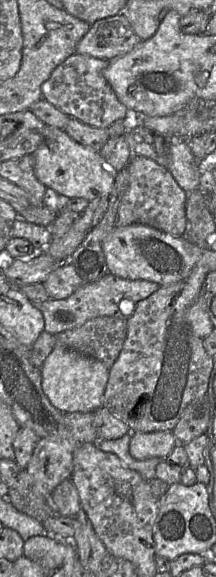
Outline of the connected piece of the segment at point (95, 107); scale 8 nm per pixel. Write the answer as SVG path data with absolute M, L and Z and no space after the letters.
M74 53L58 65L50 77L42 84L42 98L71 118L97 128L108 128L116 120L124 119L128 108L117 98L115 92L105 79L103 73L109 64L108 60Z

